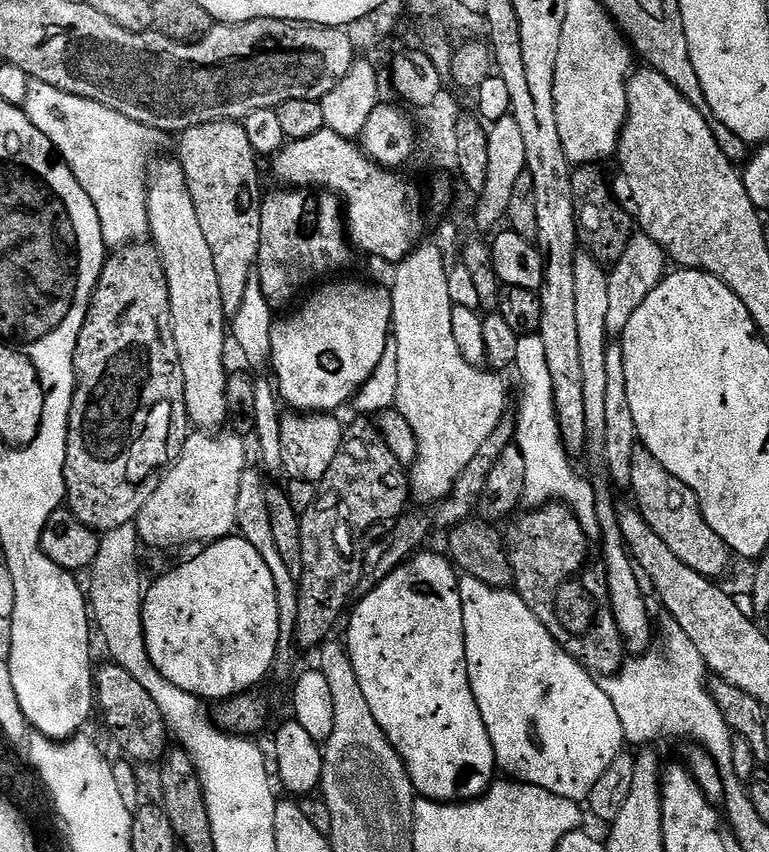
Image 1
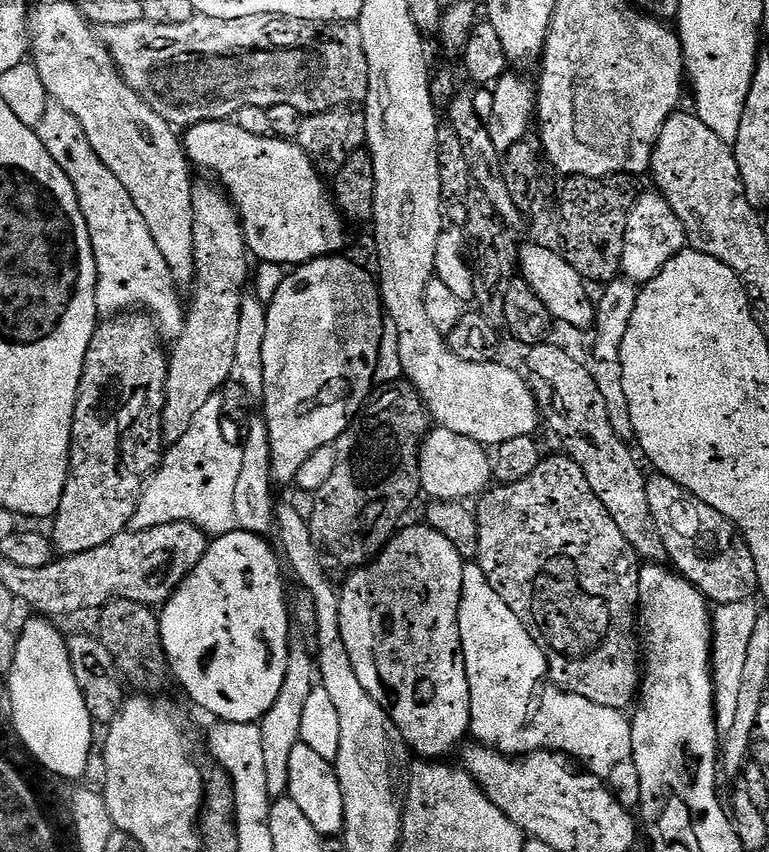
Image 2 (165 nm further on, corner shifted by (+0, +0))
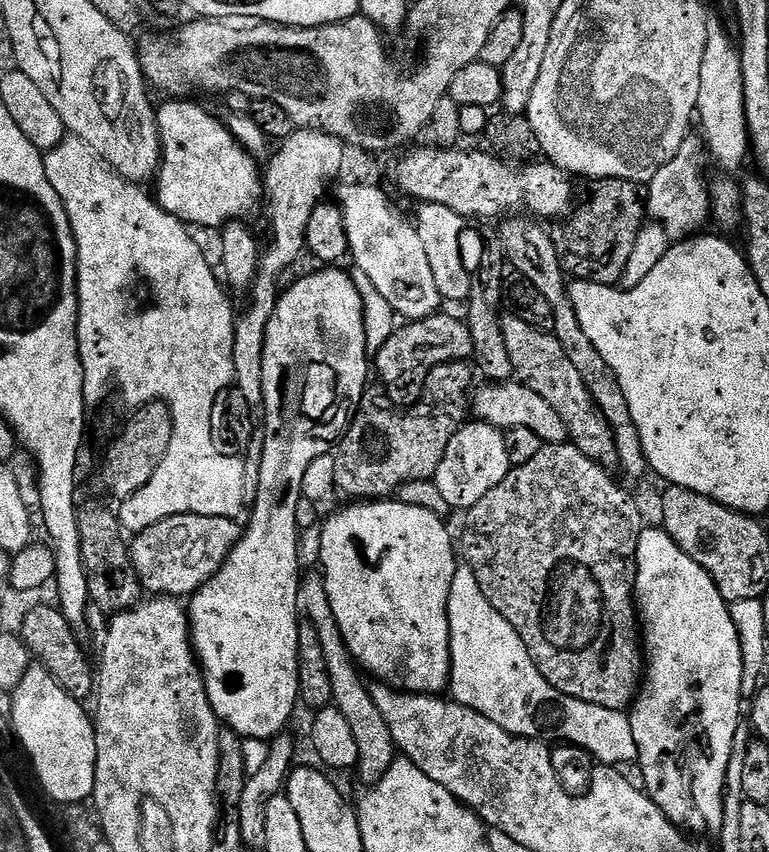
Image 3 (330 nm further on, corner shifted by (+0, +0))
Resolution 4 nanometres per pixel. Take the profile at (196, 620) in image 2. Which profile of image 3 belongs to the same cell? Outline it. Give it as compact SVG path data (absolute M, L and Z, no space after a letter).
M324 266L321 272L312 272L309 276L301 275L292 285L281 291L279 300L276 301L276 309L266 326L266 342L264 343L264 358L262 364L262 380L264 386L264 418L262 421L262 440L264 436L264 449L260 452L258 467L260 477L258 486L254 490L254 504L256 509L252 512L252 521L246 524L239 543L226 558L226 562L196 591L190 600L190 623L192 626L192 644L196 650L196 658L200 661L200 667L204 674L204 685L208 690L208 697L216 717L233 732L237 732L244 740L271 741L273 736L281 735L284 728L292 720L296 712L296 706L301 703L299 688L299 626L302 621L300 599L298 590L302 579L300 572L300 539L302 533L296 527L296 515L298 514L298 502L304 499L302 494L302 478L306 478L306 470L314 458L322 458L333 451L334 445L343 437L352 422L352 417L361 402L366 398L364 387L368 384L368 368L370 372L370 353L366 346L366 326L364 325L364 303L358 292L358 286L352 281L347 271L343 272L340 266Z

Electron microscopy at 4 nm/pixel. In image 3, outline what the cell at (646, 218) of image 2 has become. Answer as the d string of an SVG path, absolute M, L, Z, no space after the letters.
M689 134L682 142L682 146L678 146L678 154L674 154L674 158L670 158L670 162L666 162L666 166L662 166L662 170L658 170L658 174L654 174L654 178L646 185L647 215L655 223L663 226L669 241L679 242L691 237L703 229L700 227L704 223L709 223L712 215L712 197L709 181L707 179L704 181L704 167L707 164L710 164L710 157L706 151L705 141L699 135Z

